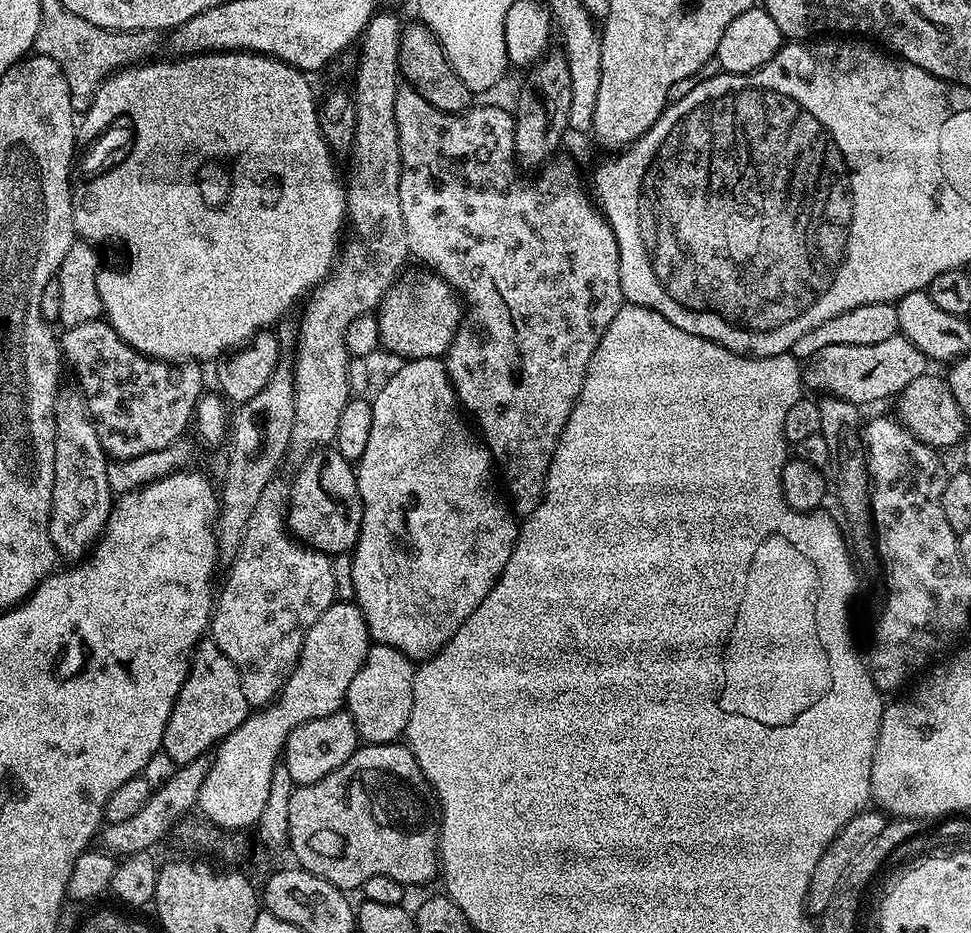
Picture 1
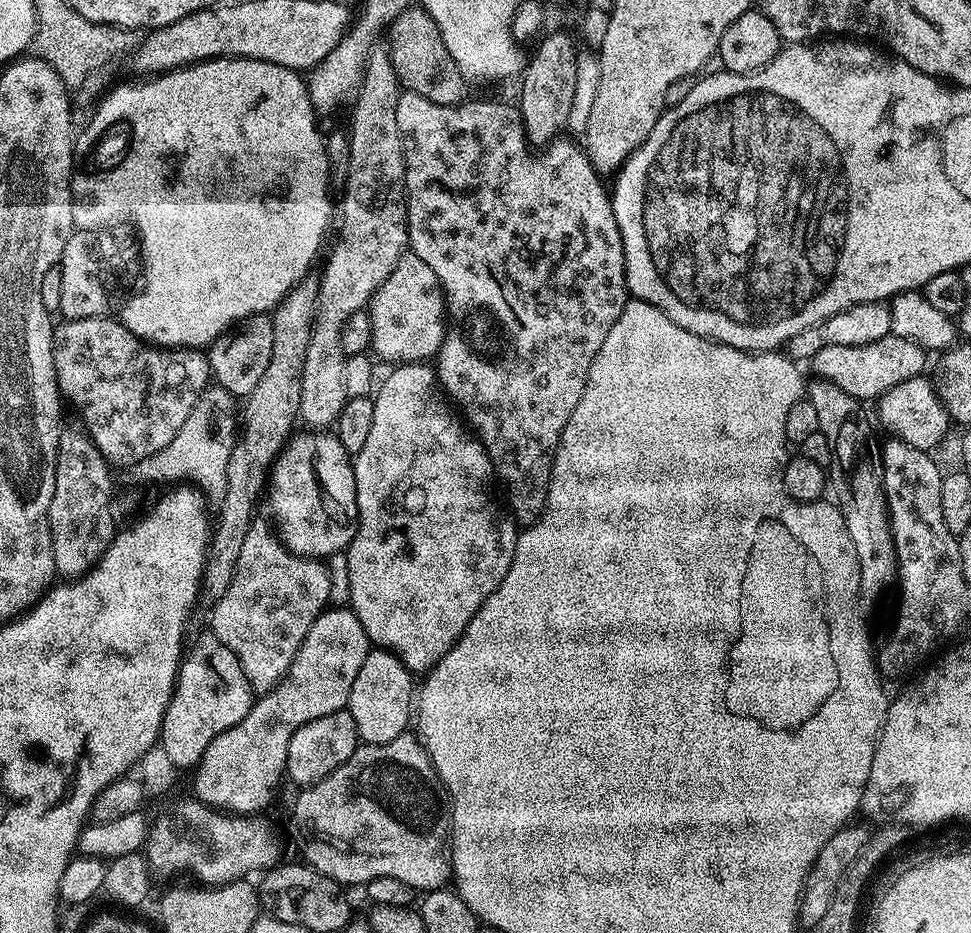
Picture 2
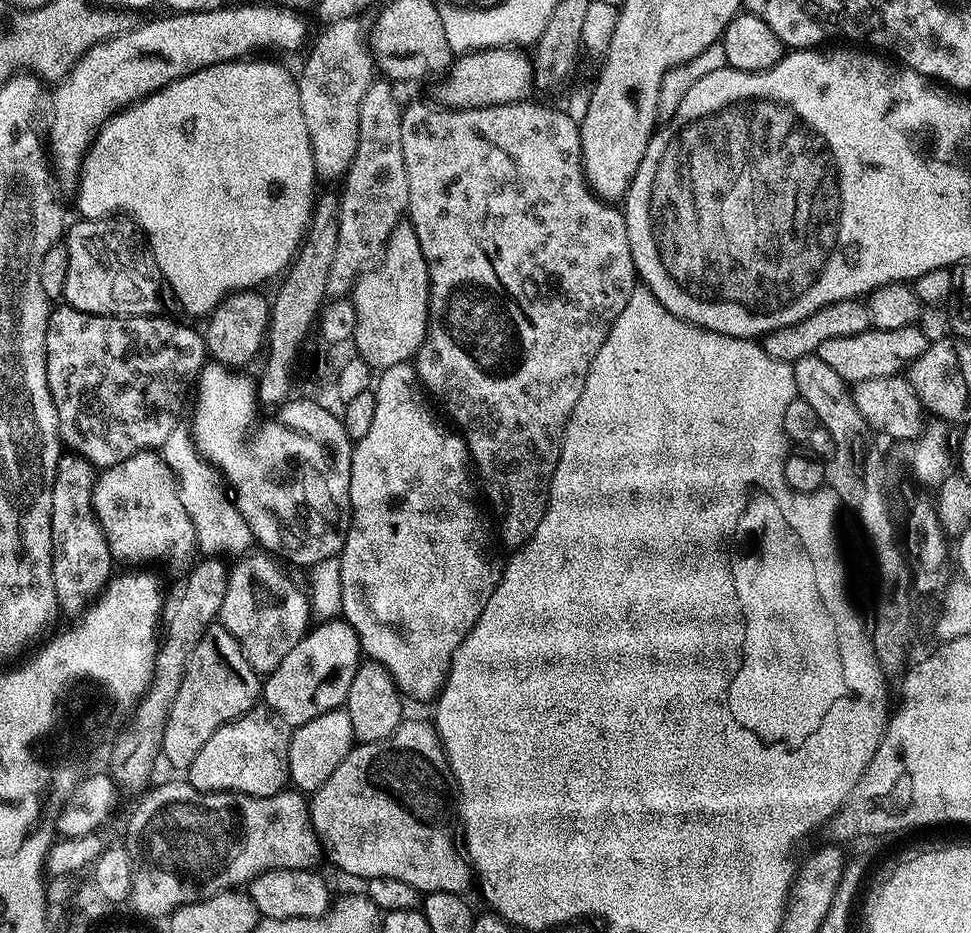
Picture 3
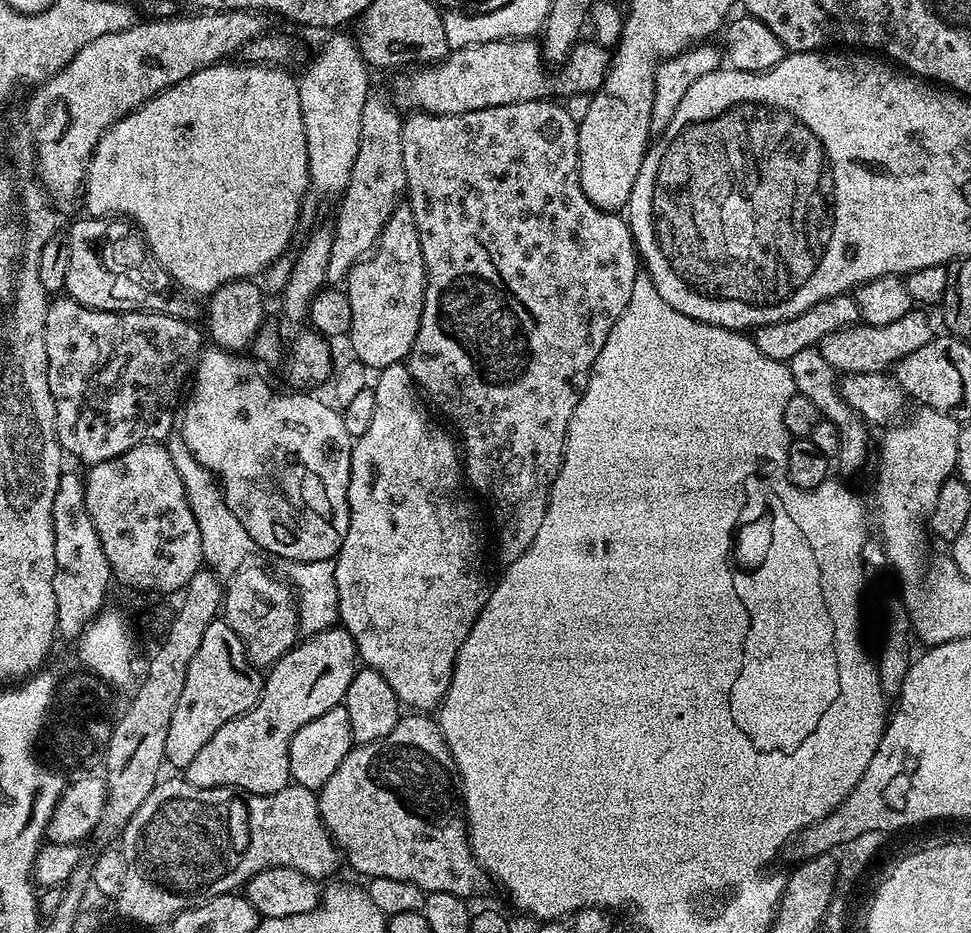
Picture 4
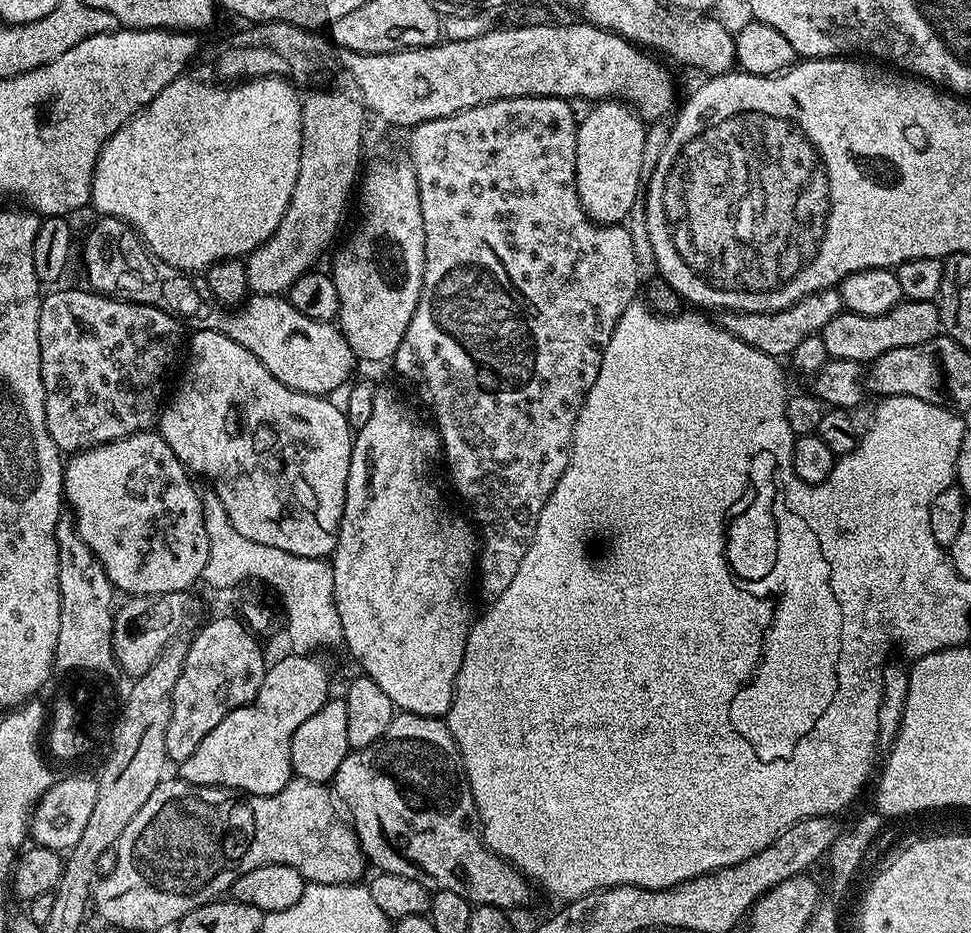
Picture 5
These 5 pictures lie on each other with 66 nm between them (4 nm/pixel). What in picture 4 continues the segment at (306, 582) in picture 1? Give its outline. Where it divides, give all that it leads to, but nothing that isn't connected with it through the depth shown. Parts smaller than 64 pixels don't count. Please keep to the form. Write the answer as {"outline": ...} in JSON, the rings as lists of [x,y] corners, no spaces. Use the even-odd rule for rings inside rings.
{"outline":[[[245,563],[235,574],[227,577],[222,592],[222,616],[234,634],[242,638],[248,661],[255,664],[257,669],[267,670],[296,647],[301,635],[300,614],[296,610],[293,589],[271,571],[268,573],[252,563]]]}

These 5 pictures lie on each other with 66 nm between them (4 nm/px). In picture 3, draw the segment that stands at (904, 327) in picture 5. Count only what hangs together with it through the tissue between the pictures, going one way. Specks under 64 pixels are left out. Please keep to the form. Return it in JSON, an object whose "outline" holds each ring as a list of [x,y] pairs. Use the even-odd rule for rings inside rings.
{"outline":[[[920,326],[898,330],[872,328],[850,338],[830,338],[830,342],[822,342],[822,346],[818,346],[816,355],[831,366],[845,382],[858,385],[863,380],[901,375],[909,364],[914,363],[928,349],[929,343],[930,336]]]}

